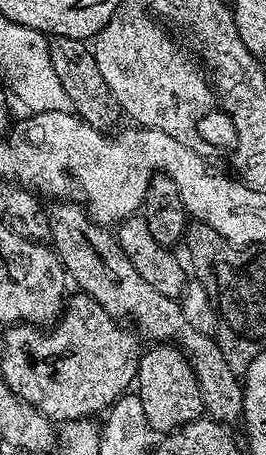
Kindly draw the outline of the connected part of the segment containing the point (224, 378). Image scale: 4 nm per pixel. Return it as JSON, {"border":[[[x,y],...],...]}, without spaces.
{"border":[[[66,202],[55,203],[58,205],[50,212],[50,234],[52,247],[66,268],[67,277],[73,283],[75,280],[85,295],[100,302],[113,320],[133,325],[143,341],[173,344],[181,348],[188,366],[192,366],[192,374],[196,374],[205,415],[227,426],[239,423],[242,420],[244,384],[239,373],[224,362],[217,339],[200,334],[200,330],[192,330],[184,319],[181,303],[172,297],[165,297],[146,283],[118,247],[117,239],[111,233],[109,236],[103,225],[92,223],[85,207],[62,203]]]}

